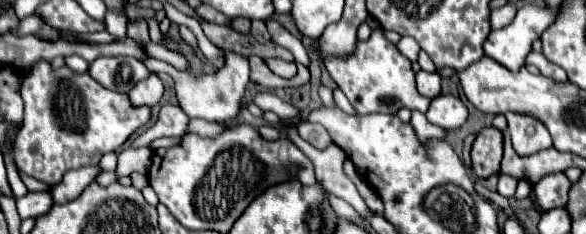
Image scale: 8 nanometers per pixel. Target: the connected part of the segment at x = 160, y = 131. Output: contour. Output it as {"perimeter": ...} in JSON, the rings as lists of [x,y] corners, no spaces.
{"perimeter":[[[165,104],[159,110],[159,118],[157,122],[138,136],[131,145],[131,148],[137,149],[146,147],[151,140],[155,138],[171,138],[171,136],[183,136],[187,132],[187,124],[189,124],[189,116],[179,108],[179,106],[171,106]]]}

